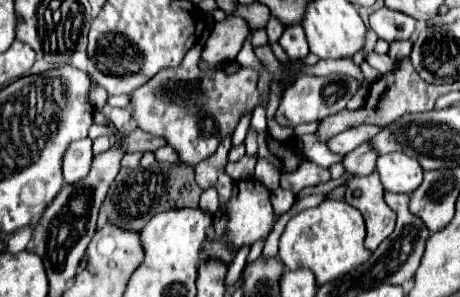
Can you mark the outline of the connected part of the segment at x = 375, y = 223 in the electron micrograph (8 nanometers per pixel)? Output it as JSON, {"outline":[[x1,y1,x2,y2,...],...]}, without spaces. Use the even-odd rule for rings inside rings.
{"outline":[[378,174,352,178,348,182,344,200,358,208,366,222,366,248,374,252,382,240,386,240,394,230,396,214,390,212,388,204,384,202,384,188,380,184]]}

